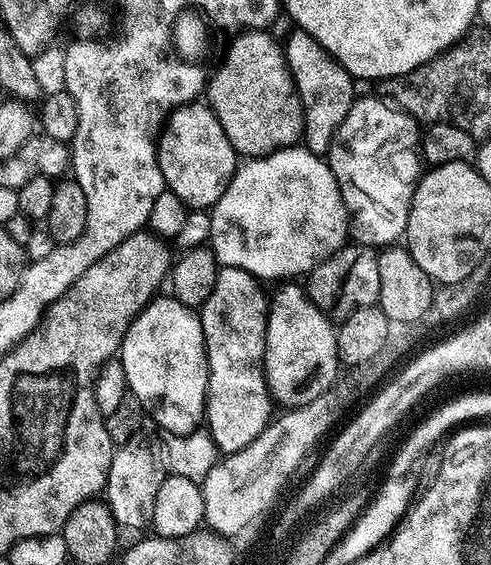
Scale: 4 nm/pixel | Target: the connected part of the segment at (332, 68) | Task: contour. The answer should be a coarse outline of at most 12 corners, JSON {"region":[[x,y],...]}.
{"region":[[312,34],[284,41],[305,147],[329,153],[356,81]]}

